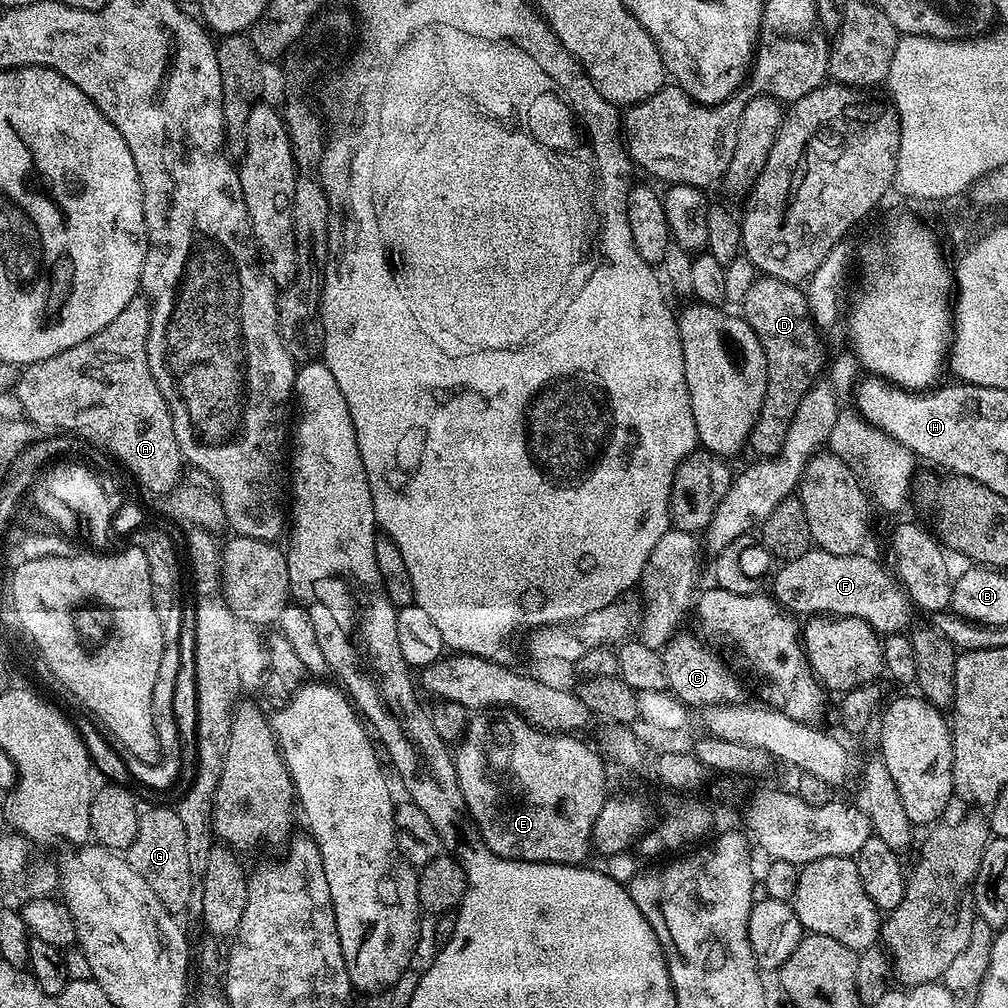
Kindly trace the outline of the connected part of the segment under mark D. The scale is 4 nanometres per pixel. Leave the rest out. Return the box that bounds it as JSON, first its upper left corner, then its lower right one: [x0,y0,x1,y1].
[742,274,826,458]

